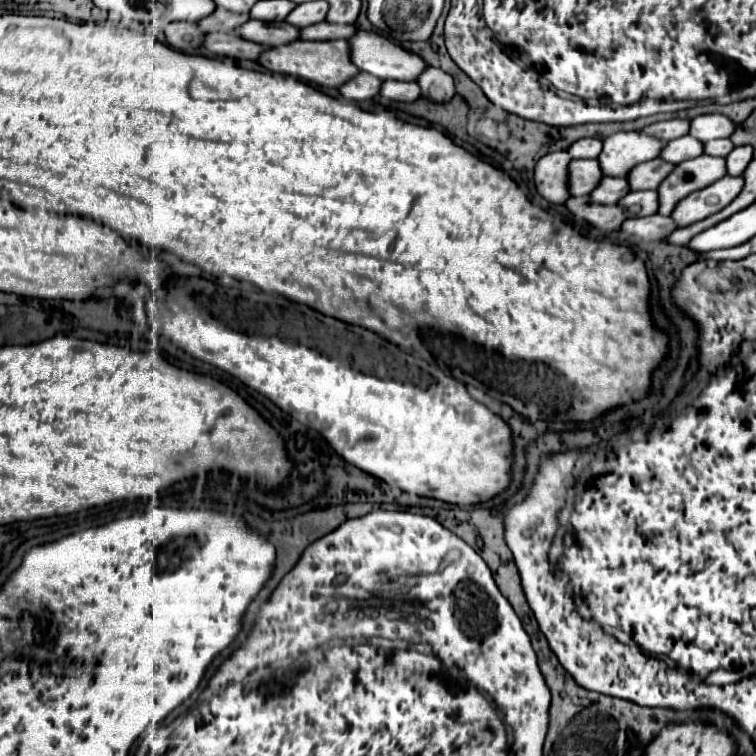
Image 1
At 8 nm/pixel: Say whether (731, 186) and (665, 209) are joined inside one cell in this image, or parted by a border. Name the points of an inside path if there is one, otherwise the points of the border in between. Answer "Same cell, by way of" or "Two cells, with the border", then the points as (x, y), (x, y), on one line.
Two cells, with the border (671, 216), (676, 205), (684, 197), (694, 193), (694, 191), (705, 189), (708, 185), (712, 185), (712, 183), (725, 177), (727, 174)

